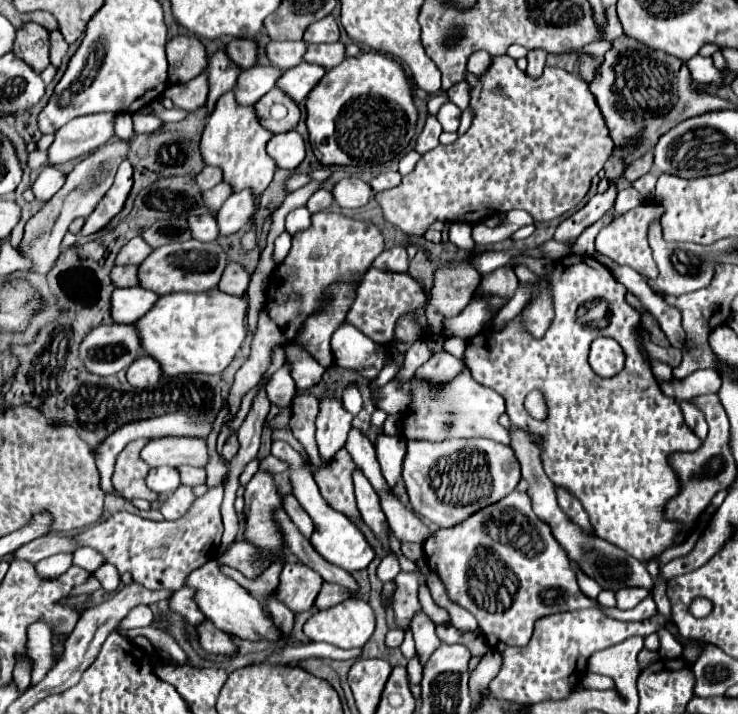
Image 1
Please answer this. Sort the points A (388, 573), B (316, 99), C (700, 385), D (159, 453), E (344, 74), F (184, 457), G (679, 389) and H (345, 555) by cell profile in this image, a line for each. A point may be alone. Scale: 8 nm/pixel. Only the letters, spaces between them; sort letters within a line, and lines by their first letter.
A
B E
C G
D F
H

